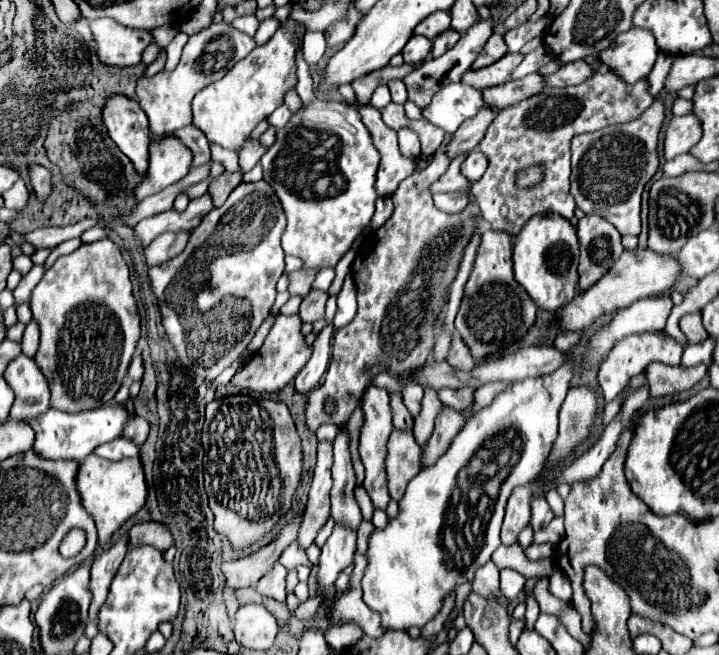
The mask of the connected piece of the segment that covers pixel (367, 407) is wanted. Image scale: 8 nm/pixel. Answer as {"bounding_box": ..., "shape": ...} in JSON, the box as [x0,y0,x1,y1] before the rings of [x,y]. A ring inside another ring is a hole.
{"bounding_box":[358,387,394,510],"shape":[[[368,387],[362,395],[362,413],[364,413],[364,423],[360,427],[360,445],[358,453],[364,463],[365,478],[362,487],[370,495],[373,506],[376,509],[386,510],[390,501],[387,488],[387,475],[385,471],[385,458],[387,453],[387,442],[394,429],[392,425],[392,407],[390,407],[390,393],[384,387]]]}

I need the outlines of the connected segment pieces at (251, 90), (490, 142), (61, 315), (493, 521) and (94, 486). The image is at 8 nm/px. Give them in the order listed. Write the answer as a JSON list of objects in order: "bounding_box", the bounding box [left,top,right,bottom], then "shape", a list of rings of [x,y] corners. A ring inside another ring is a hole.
[{"bounding_box":[192,17,306,149],"shape":[[[292,17],[280,21],[278,31],[268,43],[258,45],[248,57],[238,61],[224,79],[204,87],[192,101],[194,125],[202,129],[208,141],[220,143],[226,149],[238,149],[254,131],[254,127],[284,103],[284,95],[296,87],[296,55],[306,33],[304,23]]]},{"bounding_box":[472,71,654,235],"shape":[[[596,71],[586,83],[580,83],[574,87],[562,87],[562,89],[548,87],[546,91],[542,91],[530,99],[524,99],[516,105],[502,109],[498,113],[498,117],[494,119],[494,123],[488,127],[486,137],[478,145],[478,149],[488,157],[486,173],[476,183],[472,183],[472,195],[482,211],[482,217],[490,223],[492,229],[506,231],[510,235],[518,235],[530,217],[542,215],[548,211],[558,213],[564,219],[570,219],[576,209],[574,199],[570,195],[570,141],[572,141],[572,137],[580,135],[580,133],[598,131],[608,125],[628,123],[628,121],[636,119],[644,109],[648,109],[652,105],[652,101],[654,101],[654,97],[650,95],[648,79],[642,79],[642,83],[628,85],[628,83],[622,83],[622,79],[618,79],[618,75],[614,75],[614,71]],[[532,165],[544,167],[544,179],[540,183],[536,183],[534,187],[518,187],[516,185],[518,173]]]},{"bounding_box":[30,237,140,413],"shape":[[[104,237],[94,243],[82,243],[74,253],[58,257],[44,273],[42,281],[34,287],[30,309],[32,319],[40,327],[40,349],[34,361],[48,379],[52,393],[50,407],[66,413],[78,413],[108,405],[128,373],[128,365],[140,339],[140,315],[132,295],[130,271],[118,245]]]},{"bounding_box":[362,294,674,629],"shape":[[[663,294],[648,297],[648,299],[640,299],[640,301],[632,303],[630,307],[620,309],[620,311],[614,315],[612,321],[608,321],[596,335],[590,337],[590,341],[588,341],[588,343],[590,343],[590,351],[588,351],[588,355],[586,355],[584,361],[570,361],[570,363],[566,363],[564,367],[560,367],[558,371],[554,371],[554,373],[550,373],[550,375],[544,375],[544,377],[538,377],[538,379],[524,379],[524,381],[520,381],[520,383],[510,383],[510,385],[492,401],[492,405],[488,405],[488,407],[484,407],[482,411],[474,413],[474,415],[466,421],[466,425],[464,425],[462,431],[456,435],[456,439],[452,441],[452,445],[448,447],[448,451],[446,451],[434,465],[422,469],[414,479],[410,479],[410,483],[408,483],[408,487],[406,487],[406,493],[404,493],[404,497],[400,499],[400,513],[398,513],[398,517],[396,517],[396,519],[390,519],[390,523],[388,523],[386,529],[376,529],[376,531],[372,533],[372,537],[370,537],[370,541],[368,541],[368,545],[370,545],[370,547],[368,547],[368,567],[366,567],[366,573],[364,573],[364,579],[362,579],[362,593],[364,593],[362,597],[364,597],[364,603],[366,603],[370,609],[374,609],[374,611],[378,611],[378,613],[382,615],[382,625],[384,625],[384,627],[388,627],[388,629],[390,629],[390,627],[394,627],[394,629],[410,629],[410,627],[414,627],[414,625],[424,627],[424,625],[440,611],[442,599],[446,597],[446,593],[450,593],[454,587],[458,587],[458,585],[462,585],[462,583],[474,579],[476,569],[480,569],[482,565],[486,565],[486,563],[490,561],[490,555],[492,555],[492,553],[498,549],[498,545],[500,545],[500,527],[502,527],[502,519],[504,519],[504,507],[506,507],[506,501],[508,501],[512,489],[514,489],[516,485],[528,485],[530,481],[534,481],[534,477],[538,475],[542,463],[546,461],[546,457],[548,457],[548,453],[550,453],[552,441],[556,439],[556,433],[558,433],[558,409],[560,409],[560,405],[562,405],[562,399],[566,397],[566,389],[570,387],[568,383],[572,381],[572,377],[574,377],[576,373],[580,373],[580,367],[600,365],[600,363],[606,359],[606,355],[610,353],[610,349],[614,347],[614,343],[616,343],[618,339],[622,339],[622,337],[626,337],[626,335],[632,335],[632,333],[660,331],[660,329],[664,329],[666,319],[668,319],[670,309],[672,309],[673,306],[674,304],[670,296],[668,294]]]},{"bounding_box":[78,453,148,547],"shape":[[[92,453],[80,465],[78,491],[82,497],[84,509],[96,521],[98,547],[104,547],[110,543],[112,535],[122,527],[122,523],[132,515],[136,515],[148,499],[148,485],[144,477],[142,459],[134,457],[134,459],[122,459],[122,461],[108,461]]]}]

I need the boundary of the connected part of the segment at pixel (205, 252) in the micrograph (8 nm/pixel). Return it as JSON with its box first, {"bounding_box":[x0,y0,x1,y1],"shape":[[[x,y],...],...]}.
{"bounding_box":[150,181,286,381],"shape":[[[266,181],[240,183],[218,209],[212,209],[192,231],[188,247],[168,263],[150,267],[152,291],[158,297],[164,329],[180,357],[180,363],[206,381],[214,381],[232,365],[270,315],[276,299],[276,283],[284,273],[284,251],[280,245],[286,217],[282,203]]]}

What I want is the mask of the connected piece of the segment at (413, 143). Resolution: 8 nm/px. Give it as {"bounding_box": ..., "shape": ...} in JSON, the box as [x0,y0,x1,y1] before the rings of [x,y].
{"bounding_box":[398,127,420,159],"shape":[[[408,127],[398,131],[398,143],[400,143],[400,151],[402,155],[406,155],[408,159],[416,159],[420,155],[420,143],[418,143],[418,135],[414,131],[410,131]]]}

